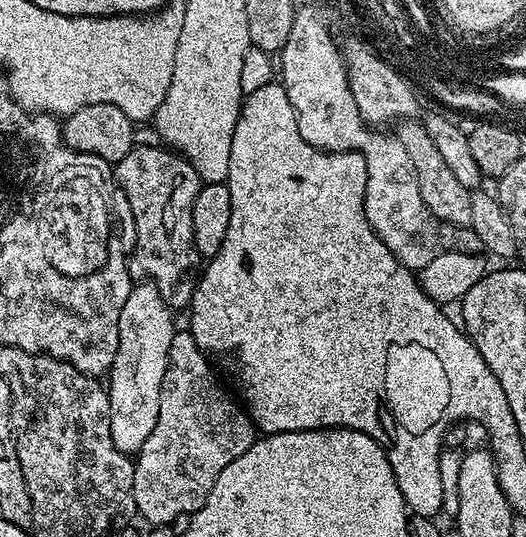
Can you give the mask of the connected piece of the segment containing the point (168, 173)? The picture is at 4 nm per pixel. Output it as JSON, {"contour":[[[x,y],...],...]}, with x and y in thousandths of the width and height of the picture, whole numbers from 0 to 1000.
{"contour":[[[255,270],[234,298],[221,302],[219,337],[228,359],[238,359],[238,376],[253,397],[253,428],[260,434],[260,453],[253,466],[249,458],[243,482],[245,514],[289,525],[319,570],[342,581],[365,564],[367,544],[375,538],[378,475],[363,425],[363,387],[386,341],[367,307],[342,285],[297,270]]]}

